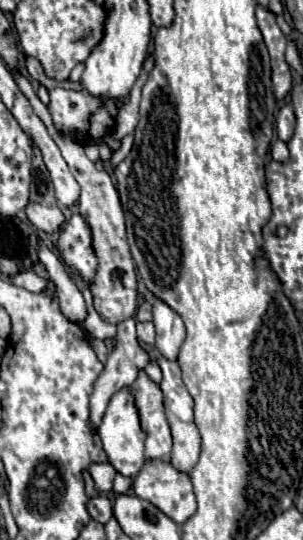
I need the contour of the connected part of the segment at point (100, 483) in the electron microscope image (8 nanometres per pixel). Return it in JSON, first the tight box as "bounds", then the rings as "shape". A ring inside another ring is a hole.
{"bounds":[89,463,117,493],"shape":[[[91,463],[89,473],[91,473],[91,477],[95,481],[95,489],[99,493],[109,493],[111,491],[117,471],[109,463]]]}

